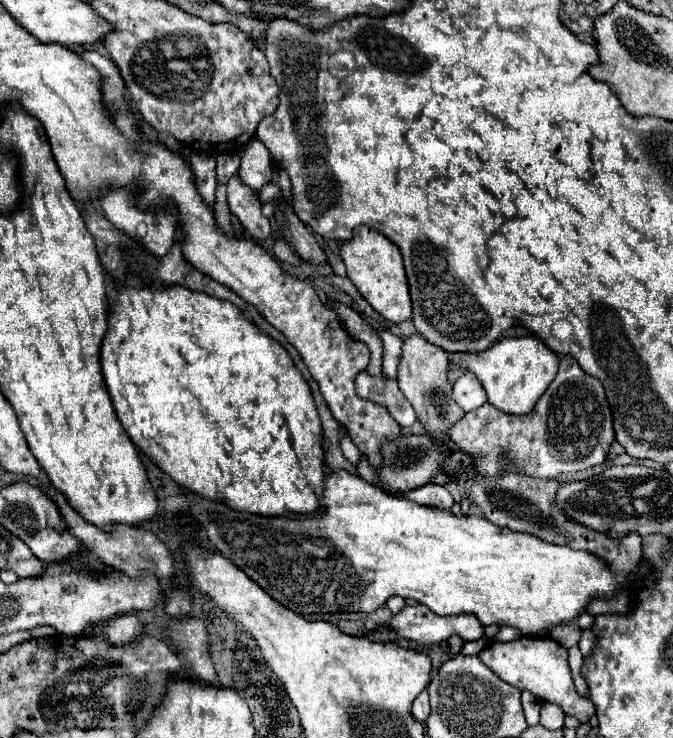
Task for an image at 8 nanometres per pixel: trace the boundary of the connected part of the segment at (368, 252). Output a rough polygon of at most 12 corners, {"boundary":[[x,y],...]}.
{"boundary":[[359,226],[339,244],[349,280],[385,320],[411,318],[397,244]]}

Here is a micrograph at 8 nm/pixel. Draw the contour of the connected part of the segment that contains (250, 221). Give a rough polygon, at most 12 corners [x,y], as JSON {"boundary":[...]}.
{"boundary":[[237,174],[227,182],[227,202],[255,240],[271,232],[257,192]]}

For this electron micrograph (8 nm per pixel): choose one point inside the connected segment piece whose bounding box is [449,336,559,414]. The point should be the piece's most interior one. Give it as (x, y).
(514, 372)

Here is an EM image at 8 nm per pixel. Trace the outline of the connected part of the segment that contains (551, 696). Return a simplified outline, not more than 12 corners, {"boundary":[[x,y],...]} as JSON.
{"boundary":[[529,636],[479,652],[501,680],[589,722],[567,648]]}

